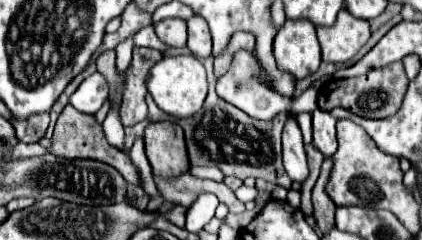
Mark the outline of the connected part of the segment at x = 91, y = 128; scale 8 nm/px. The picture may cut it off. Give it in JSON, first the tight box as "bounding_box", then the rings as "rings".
{"bounding_box":[48,105,140,185],"rings":[[[66,105],[64,111],[60,113],[58,121],[56,121],[56,129],[54,129],[54,137],[52,137],[52,149],[48,153],[54,153],[54,155],[66,157],[66,159],[94,159],[94,161],[108,163],[108,165],[116,167],[116,171],[120,171],[120,175],[124,175],[124,179],[128,183],[140,185],[140,175],[138,175],[138,169],[132,163],[132,159],[124,151],[108,145],[108,141],[104,139],[102,125],[96,121],[94,115],[84,115],[84,113],[76,111],[72,105]]]}

